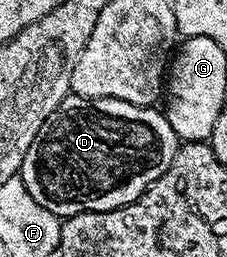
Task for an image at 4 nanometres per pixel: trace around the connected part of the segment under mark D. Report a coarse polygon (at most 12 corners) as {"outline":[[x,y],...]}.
{"outline":[[69,93],[18,176],[63,220],[122,208],[176,155],[151,106]]}

